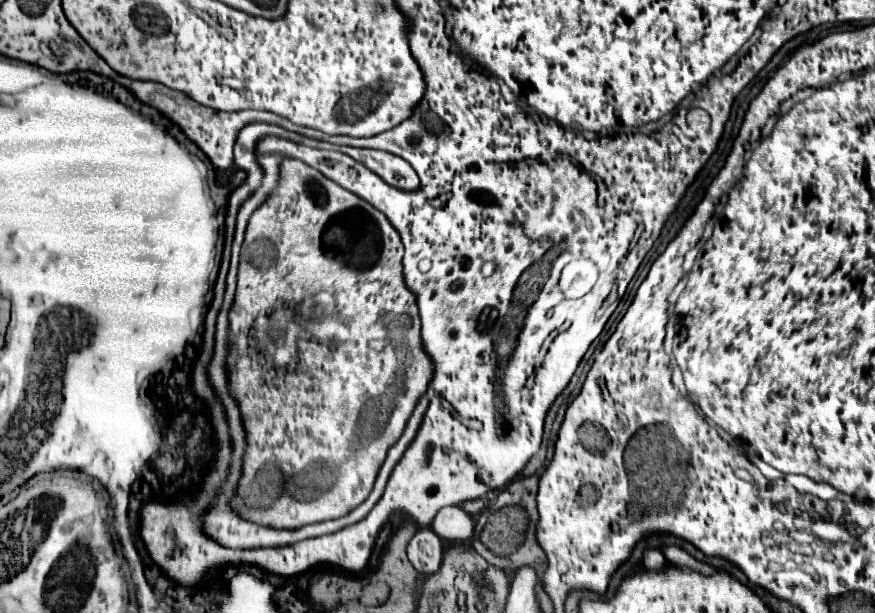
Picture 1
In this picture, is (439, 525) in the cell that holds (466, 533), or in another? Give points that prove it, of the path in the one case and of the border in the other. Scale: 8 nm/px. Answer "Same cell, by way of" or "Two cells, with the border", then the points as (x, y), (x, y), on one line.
Same cell, by way of (453, 525)

